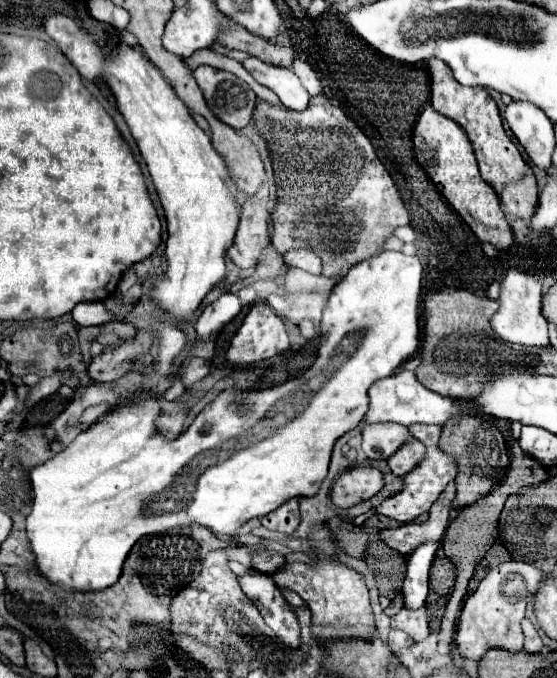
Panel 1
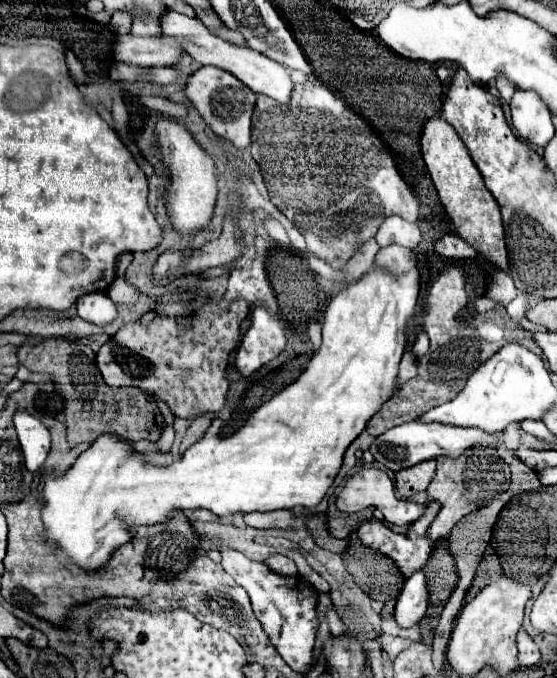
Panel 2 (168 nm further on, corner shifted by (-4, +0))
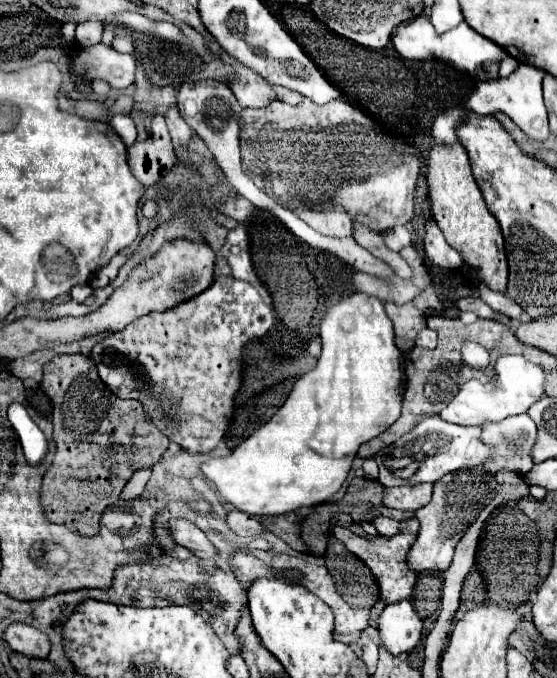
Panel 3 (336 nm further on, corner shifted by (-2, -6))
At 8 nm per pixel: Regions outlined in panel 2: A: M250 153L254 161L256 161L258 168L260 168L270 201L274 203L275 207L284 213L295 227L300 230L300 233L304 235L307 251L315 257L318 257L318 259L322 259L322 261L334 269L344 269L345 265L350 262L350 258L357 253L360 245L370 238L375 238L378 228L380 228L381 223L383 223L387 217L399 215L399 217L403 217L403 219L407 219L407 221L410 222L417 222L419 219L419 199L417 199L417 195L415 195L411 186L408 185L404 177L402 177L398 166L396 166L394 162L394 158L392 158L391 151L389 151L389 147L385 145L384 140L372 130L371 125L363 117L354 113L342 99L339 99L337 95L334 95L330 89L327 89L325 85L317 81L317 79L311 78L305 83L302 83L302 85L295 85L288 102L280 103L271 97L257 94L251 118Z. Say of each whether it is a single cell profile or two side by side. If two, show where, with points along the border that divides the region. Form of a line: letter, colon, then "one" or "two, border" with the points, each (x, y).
A: one

